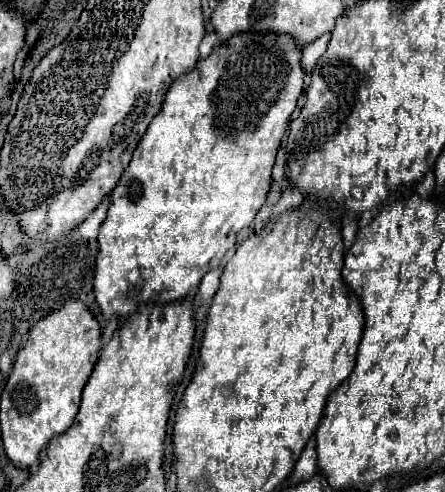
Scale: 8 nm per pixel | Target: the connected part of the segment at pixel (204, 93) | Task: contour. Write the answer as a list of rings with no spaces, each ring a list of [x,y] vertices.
[[[240,32],[230,36],[230,40],[226,40],[224,44],[214,46],[212,54],[198,60],[196,68],[188,74],[178,76],[170,90],[166,92],[166,100],[162,104],[162,110],[158,112],[158,116],[150,122],[146,134],[142,136],[142,140],[138,142],[134,154],[132,154],[132,162],[130,166],[124,170],[120,182],[116,184],[116,188],[110,194],[110,208],[106,214],[106,220],[100,226],[100,234],[98,234],[98,244],[100,244],[100,254],[96,258],[96,278],[94,278],[94,294],[96,294],[96,302],[100,304],[100,310],[104,314],[104,318],[108,320],[110,314],[118,316],[118,322],[126,320],[126,316],[130,312],[138,310],[138,304],[146,304],[146,302],[176,302],[176,300],[184,300],[186,296],[192,296],[192,292],[198,288],[202,276],[220,266],[222,258],[236,248],[236,234],[244,232],[254,216],[258,214],[258,210],[262,208],[266,194],[270,190],[270,182],[272,182],[272,168],[276,162],[276,152],[280,148],[282,136],[288,128],[290,116],[292,112],[298,108],[298,98],[302,96],[302,88],[304,88],[304,66],[300,62],[302,56],[302,48],[296,44],[294,36],[288,34],[276,34],[276,32]]]

